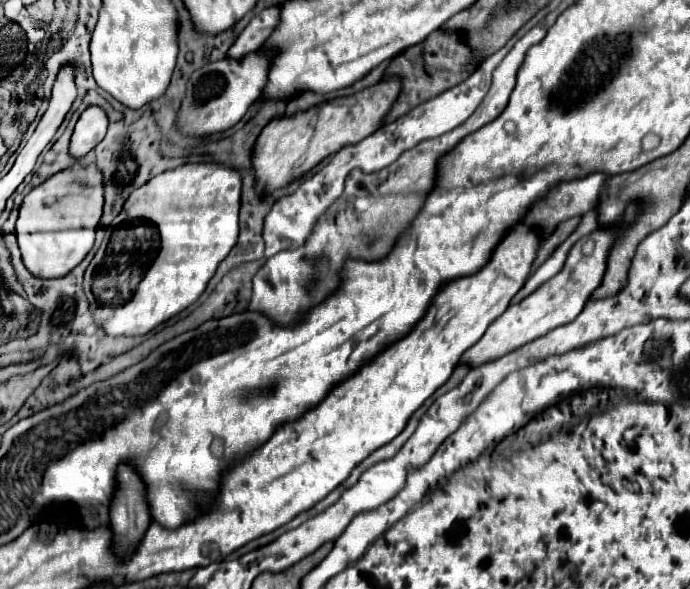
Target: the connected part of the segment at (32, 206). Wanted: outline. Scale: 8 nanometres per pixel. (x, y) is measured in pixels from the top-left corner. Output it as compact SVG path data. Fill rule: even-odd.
M76 164L64 172L50 176L46 182L42 182L26 194L16 220L16 236L22 252L22 262L30 274L34 274L36 278L62 278L82 262L82 258L94 246L94 232L102 216L102 194L102 174L98 174L98 168L88 166L84 170Z

